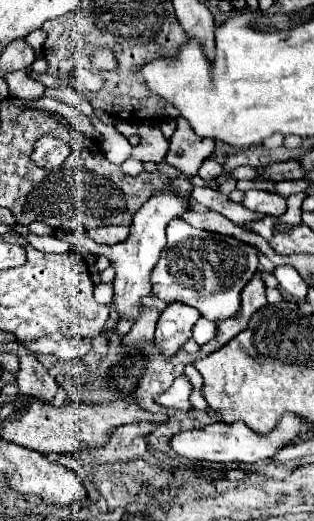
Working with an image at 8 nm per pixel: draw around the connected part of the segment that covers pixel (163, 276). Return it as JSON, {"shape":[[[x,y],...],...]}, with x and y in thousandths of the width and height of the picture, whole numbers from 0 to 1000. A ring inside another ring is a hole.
{"shape":[[[554,420],[535,432],[535,466],[484,520],[490,566],[522,582],[573,578],[624,589],[643,608],[669,616],[713,616],[752,605],[764,589],[764,562],[803,536],[822,512],[822,482],[745,455],[669,447],[599,432],[586,420]]]}

